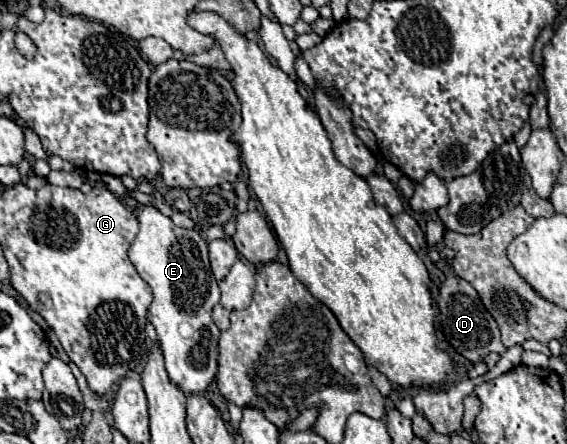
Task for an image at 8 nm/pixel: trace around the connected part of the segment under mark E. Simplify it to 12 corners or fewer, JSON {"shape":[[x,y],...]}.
{"shape":[[152,205],[130,259],[168,377],[202,393],[218,371],[220,299],[206,241]]}

